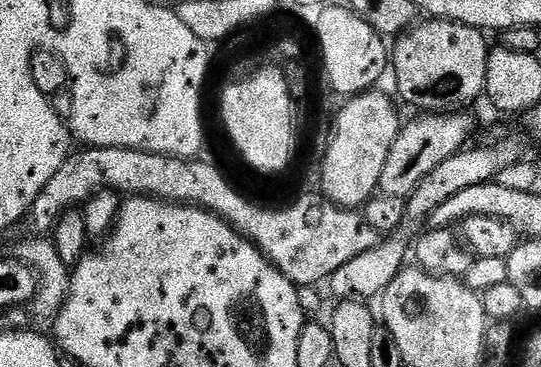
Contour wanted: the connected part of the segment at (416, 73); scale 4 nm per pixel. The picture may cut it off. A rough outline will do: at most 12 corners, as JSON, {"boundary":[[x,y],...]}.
{"boundary":[[424,20],[395,39],[401,103],[456,112],[484,94],[490,43]]}

